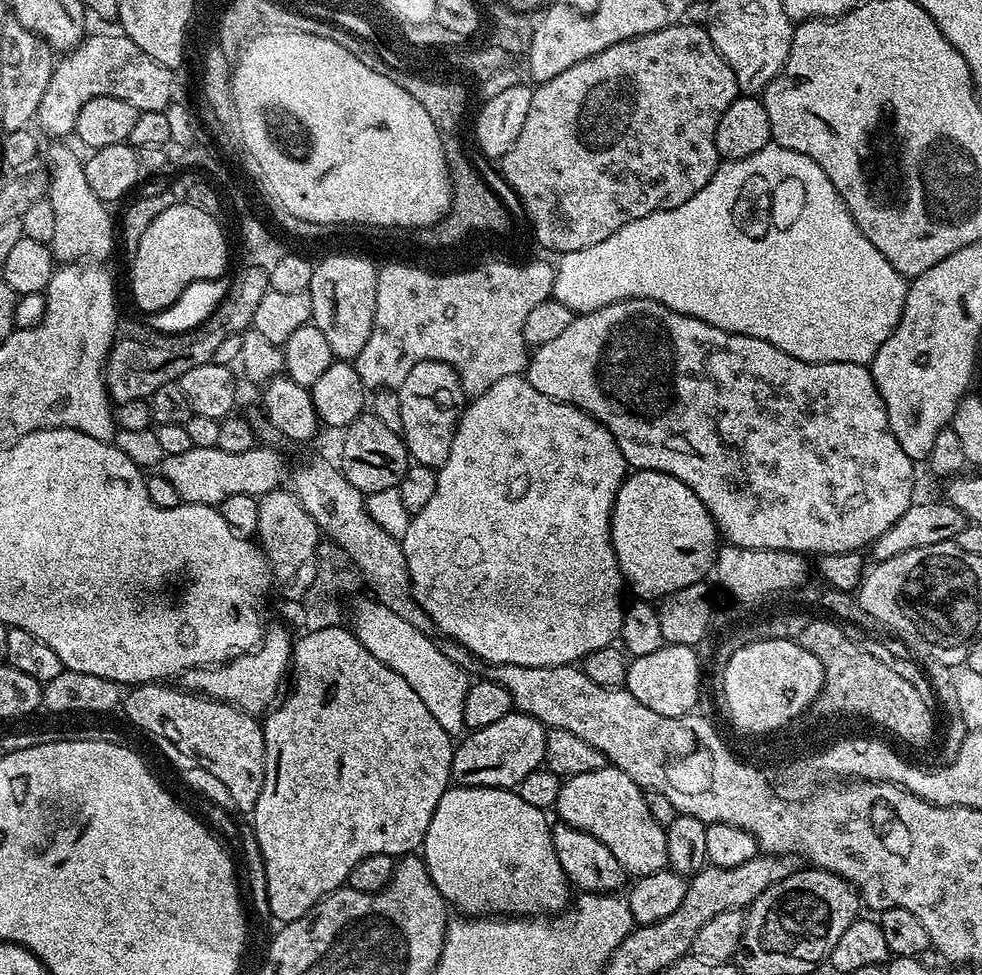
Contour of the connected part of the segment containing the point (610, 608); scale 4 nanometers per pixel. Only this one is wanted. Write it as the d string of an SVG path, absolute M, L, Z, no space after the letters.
M523 375L502 378L502 382L494 382L486 394L475 397L461 411L454 442L450 446L450 458L446 458L444 465L437 471L438 486L434 486L430 502L426 502L425 508L415 512L409 519L408 529L402 537L412 583L412 597L428 615L431 627L437 628L441 637L456 641L472 653L477 661L484 663L485 660L488 666L575 665L583 661L586 654L602 650L602 646L613 643L619 637L622 626L626 585L612 545L612 507L628 471L628 463L622 458L622 450L618 450L618 442L614 442L614 434L610 434L602 422L580 408L546 398L546 394L538 394L538 390L534 390L534 386L530 386Z

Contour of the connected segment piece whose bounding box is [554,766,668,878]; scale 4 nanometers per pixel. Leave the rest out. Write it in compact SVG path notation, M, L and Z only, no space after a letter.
M611 766L602 770L590 770L586 774L567 777L561 783L554 812L560 815L557 817L563 823L582 830L586 834L594 834L594 838L598 838L598 842L606 842L610 854L614 854L614 858L618 858L618 862L622 862L624 871L629 877L645 876L665 871L668 868L668 855L666 854L664 828L658 822L654 822L654 817L650 815L644 793L645 789L639 788L634 781L626 778L626 774L622 774L622 770Z

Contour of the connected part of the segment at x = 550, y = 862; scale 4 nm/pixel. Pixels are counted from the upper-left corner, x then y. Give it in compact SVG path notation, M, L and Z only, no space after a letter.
M449 786L438 798L438 810L434 810L434 818L430 818L430 826L426 830L426 838L422 845L422 859L430 878L434 878L434 886L442 894L449 905L461 908L463 915L468 918L479 918L489 914L503 914L508 918L527 918L533 914L559 914L569 907L570 885L564 876L562 866L558 866L558 854L554 854L552 841L552 824L547 820L545 809L530 806L522 802L522 798L511 788L461 788Z

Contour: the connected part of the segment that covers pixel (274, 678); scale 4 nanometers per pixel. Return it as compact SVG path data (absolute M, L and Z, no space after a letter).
M269 627L263 640L250 652L235 656L224 664L213 664L206 668L191 668L182 677L182 684L187 691L198 692L210 700L220 700L224 704L233 704L244 712L264 714L273 707L277 699L276 691L280 683L285 683L290 672L294 636L284 628Z

